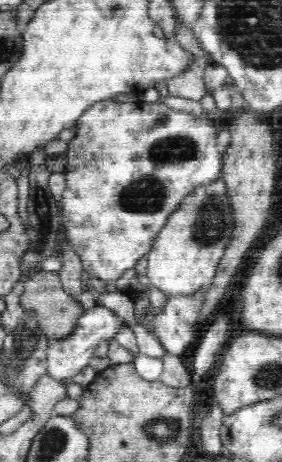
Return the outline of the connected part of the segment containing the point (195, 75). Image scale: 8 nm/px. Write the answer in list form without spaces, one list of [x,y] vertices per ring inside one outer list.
[[[198,57],[195,66],[192,66],[182,75],[168,80],[166,84],[169,94],[196,101],[202,99],[206,95],[205,81],[202,80],[202,71],[205,71],[207,64],[208,62],[202,57]]]

